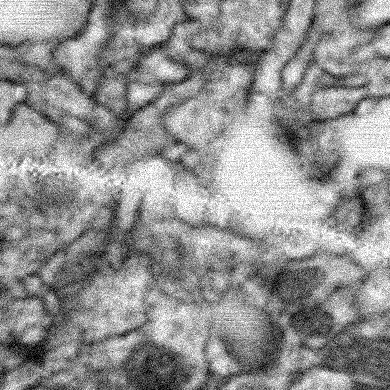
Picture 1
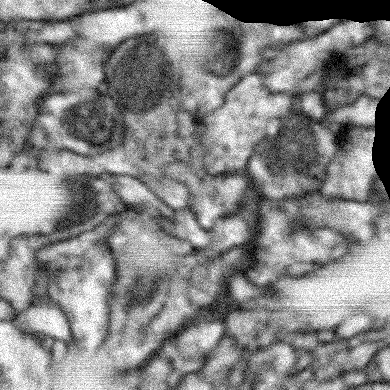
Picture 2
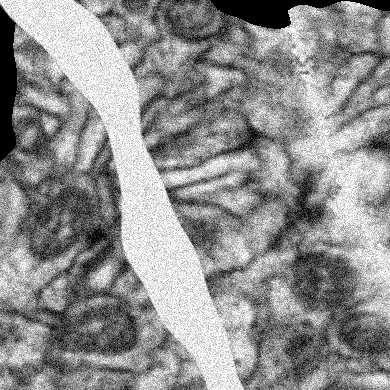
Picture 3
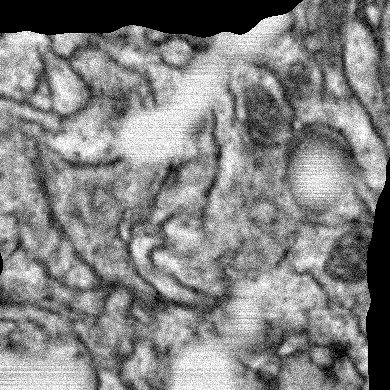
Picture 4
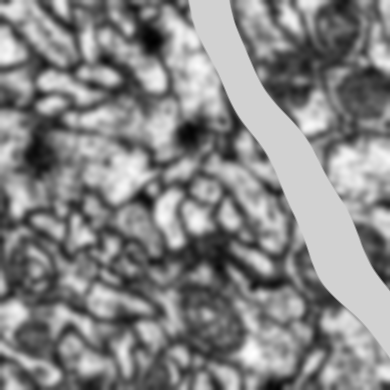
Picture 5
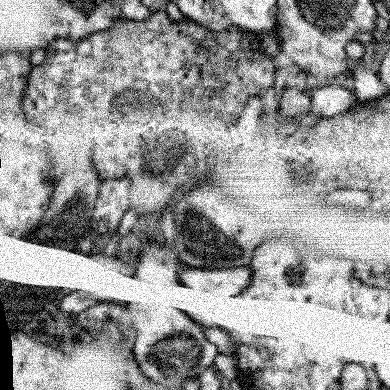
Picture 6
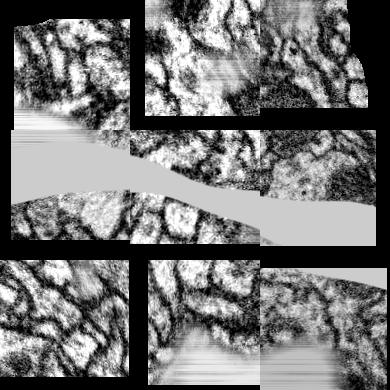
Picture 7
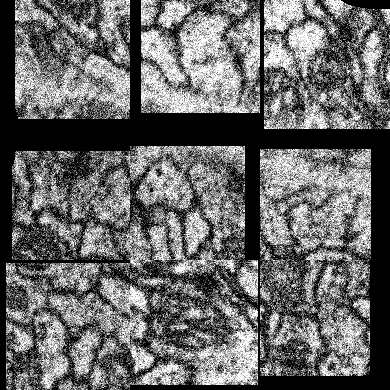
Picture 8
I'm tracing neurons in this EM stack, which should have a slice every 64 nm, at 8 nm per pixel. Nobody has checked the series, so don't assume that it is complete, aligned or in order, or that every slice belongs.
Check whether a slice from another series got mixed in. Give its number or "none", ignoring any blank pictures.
6

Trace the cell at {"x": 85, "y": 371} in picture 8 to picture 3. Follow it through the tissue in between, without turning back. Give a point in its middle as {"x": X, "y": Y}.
{"x": 60, "y": 105}

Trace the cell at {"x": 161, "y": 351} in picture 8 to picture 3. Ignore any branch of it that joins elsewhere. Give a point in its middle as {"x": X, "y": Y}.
{"x": 65, "y": 219}

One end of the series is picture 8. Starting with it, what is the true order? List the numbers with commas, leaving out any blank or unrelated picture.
8, 3, 5, 7, 1, 4, 2

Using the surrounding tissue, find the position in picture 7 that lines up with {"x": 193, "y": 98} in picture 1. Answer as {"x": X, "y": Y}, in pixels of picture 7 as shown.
{"x": 78, "y": 215}

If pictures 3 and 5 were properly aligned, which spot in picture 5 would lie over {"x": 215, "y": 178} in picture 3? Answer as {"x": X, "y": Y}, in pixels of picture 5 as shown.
{"x": 180, "y": 220}

